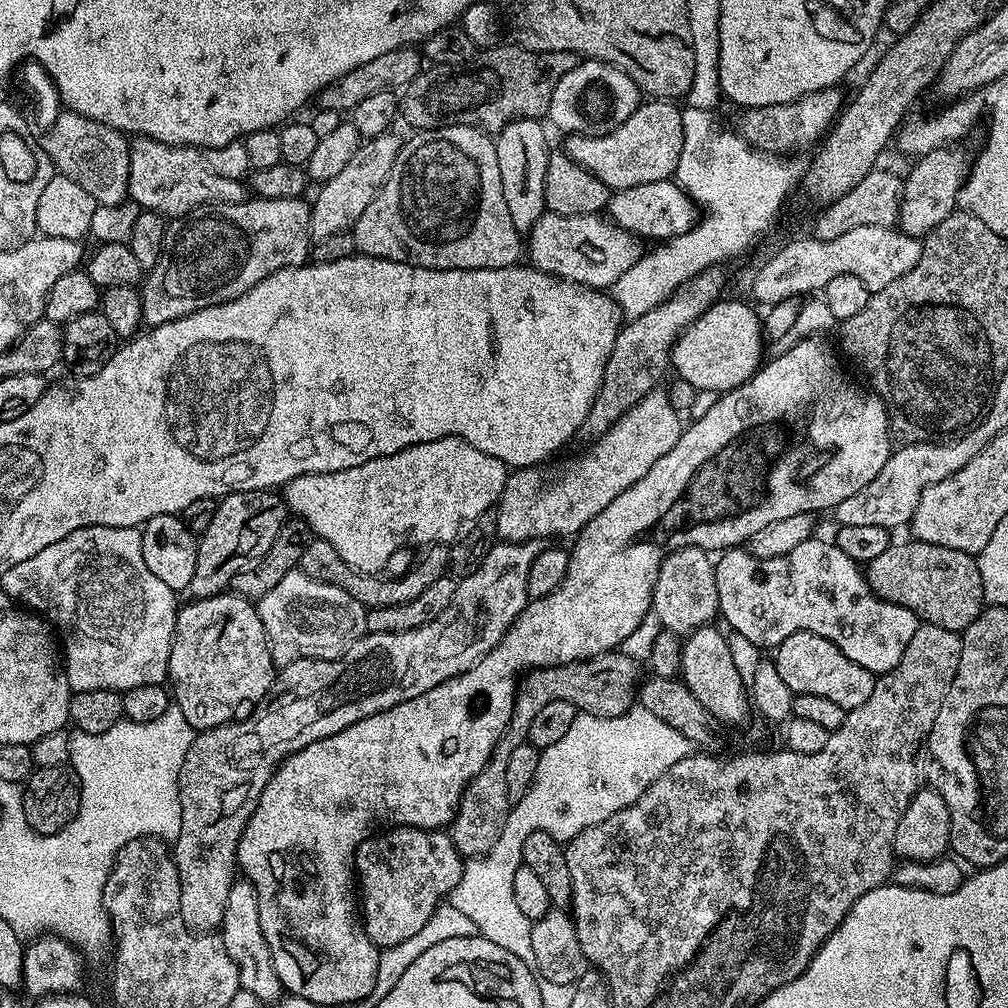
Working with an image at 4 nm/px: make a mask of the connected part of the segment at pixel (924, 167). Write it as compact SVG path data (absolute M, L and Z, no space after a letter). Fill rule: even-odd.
M945 146L917 157L908 176L905 175L901 185L898 226L907 236L921 238L926 236L934 226L938 226L939 222L942 222L943 218L948 217L951 212L955 211L959 201L960 188L967 179L970 167L969 159L965 158L963 152L958 149L959 147L956 146Z

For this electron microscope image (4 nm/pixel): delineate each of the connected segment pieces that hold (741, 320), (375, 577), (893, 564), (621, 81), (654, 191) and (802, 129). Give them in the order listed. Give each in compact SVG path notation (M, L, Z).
M721 298L699 316L692 325L676 340L672 348L671 367L676 368L675 375L681 380L690 382L701 393L716 392L712 394L723 394L732 389L742 386L761 367L760 355L764 352L766 337L762 331L762 320L759 315L752 313L751 303L743 304L740 300L727 300Z
M312 538L302 550L299 571L305 572L307 576L318 582L326 582L330 586L338 586L346 590L350 598L358 598L358 602L362 602L367 609L378 606L398 606L402 602L410 602L412 598L418 598L424 590L429 589L434 582L438 582L438 578L442 578L449 571L449 545L433 544L427 552L428 557L421 564L414 565L405 576L388 577L388 574L369 574L351 568L342 558L342 554L338 554L338 550L330 546L330 542Z
M908 538L905 544L889 543L878 558L867 564L866 575L875 596L906 606L917 621L942 626L951 632L962 634L986 607L976 556L962 550L950 550L950 546L934 546L915 538Z
M585 59L558 86L554 86L554 98L550 98L547 119L564 134L573 136L604 136L610 130L622 126L630 114L642 103L640 87L620 68L601 60Z
M675 179L646 182L646 186L615 189L608 197L607 219L622 230L633 232L648 242L663 242L686 234L698 219L698 205L690 199Z
M839 87L826 88L789 104L747 109L743 113L742 135L752 147L767 154L788 154L791 148L815 145L829 131L846 104L846 96L840 91Z

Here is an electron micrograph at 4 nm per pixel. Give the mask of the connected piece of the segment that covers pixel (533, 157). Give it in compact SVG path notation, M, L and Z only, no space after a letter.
M511 120L505 128L501 128L495 137L498 154L498 170L502 174L502 194L506 194L506 210L510 210L510 222L521 234L531 232L533 226L540 221L546 209L544 206L544 179L546 178L546 162L550 145L540 120Z

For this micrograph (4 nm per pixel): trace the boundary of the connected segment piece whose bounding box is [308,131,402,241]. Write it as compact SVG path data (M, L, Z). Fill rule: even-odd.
M387 131L373 140L364 140L358 154L354 154L354 158L346 162L343 170L335 178L319 185L320 193L317 194L316 201L313 199L310 204L312 213L308 223L308 235L313 241L330 238L330 234L347 232L356 227L358 218L362 218L362 210L366 210L366 206L374 202L400 153L401 137L392 135L391 131Z

